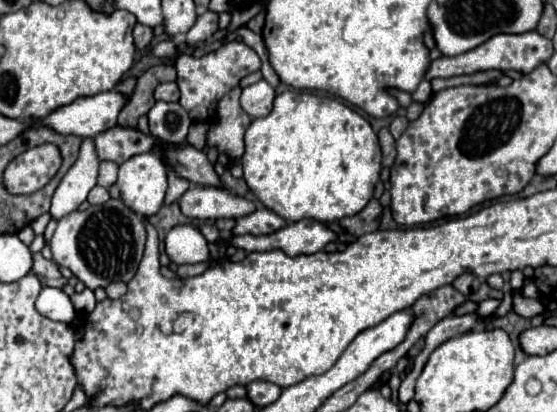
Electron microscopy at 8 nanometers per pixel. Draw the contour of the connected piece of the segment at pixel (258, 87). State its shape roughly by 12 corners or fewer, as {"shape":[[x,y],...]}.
{"shape":[[265,81],[243,89],[241,107],[253,117],[273,109],[275,89]]}

